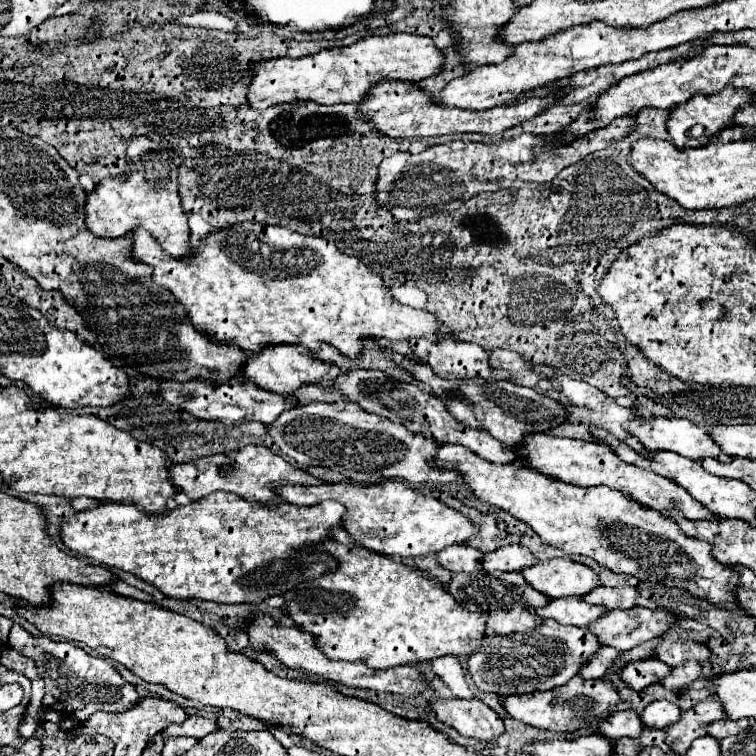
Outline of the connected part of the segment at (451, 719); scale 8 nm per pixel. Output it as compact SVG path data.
M431 700L433 710L441 722L455 728L463 736L471 736L477 740L491 740L505 732L503 720L481 700Z

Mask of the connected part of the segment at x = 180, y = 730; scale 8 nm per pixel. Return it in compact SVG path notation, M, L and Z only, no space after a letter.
M189 716L183 724L171 724L167 726L167 730L161 732L163 738L169 738L169 736L193 736L197 740L201 740L203 736L211 734L217 730L217 724L213 720L207 720L207 718L201 718L201 716Z

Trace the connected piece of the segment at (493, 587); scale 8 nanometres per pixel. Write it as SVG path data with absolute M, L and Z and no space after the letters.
M475 570L473 574L461 572L453 576L447 590L455 596L459 604L463 606L473 604L477 610L487 612L491 616L487 620L487 626L501 636L535 630L535 626L543 622L543 618L535 616L535 608L539 610L547 606L547 602L551 602L551 598L547 598L545 594L539 594L539 590L533 590L533 586L523 580L521 572L495 572L495 574L487 574L485 570Z

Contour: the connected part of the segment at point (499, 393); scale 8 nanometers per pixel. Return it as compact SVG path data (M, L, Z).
M397 354L397 364L401 368L405 368L409 374L413 374L413 378L419 384L423 384L425 388L431 388L431 392L445 402L447 410L451 410L451 414L455 414L455 418L459 418L459 422L463 422L465 426L471 426L471 428L487 430L493 438L499 438L499 442L519 444L523 434L545 432L545 430L561 424L567 414L563 410L563 406L559 402L551 400L549 396L539 394L533 388L517 386L509 380L501 380L501 382L445 380L445 378L435 376L431 366L411 360L403 354Z

